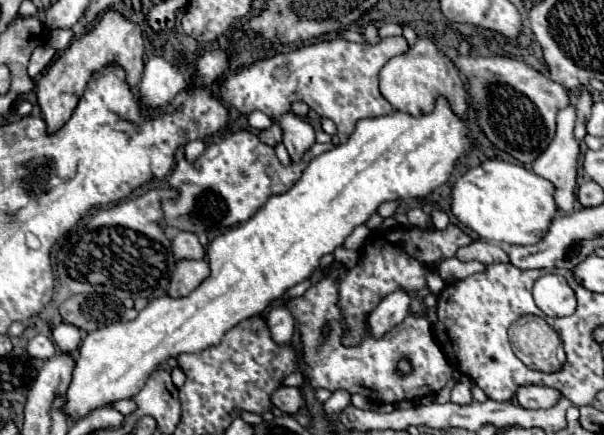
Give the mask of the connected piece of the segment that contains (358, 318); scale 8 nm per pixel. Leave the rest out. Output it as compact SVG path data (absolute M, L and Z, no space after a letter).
M448 224L448 228L420 228L420 226L396 226L388 230L374 230L366 238L360 250L360 262L354 268L348 268L344 278L340 278L338 288L338 306L342 310L342 344L358 346L366 336L368 314L378 306L378 302L396 292L416 292L426 286L426 274L436 270L436 264L454 258L458 248L468 246L472 238L462 232L458 226Z

